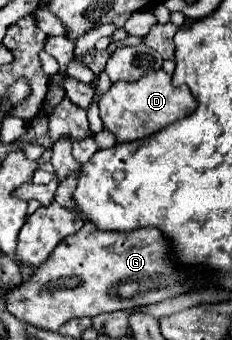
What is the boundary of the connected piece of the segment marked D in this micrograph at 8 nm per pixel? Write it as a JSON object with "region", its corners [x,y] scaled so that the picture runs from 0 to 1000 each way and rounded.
{"region":[[[681,206],[664,218],[629,218],[629,229],[603,229],[595,241],[483,247],[474,265],[440,276],[422,312],[448,376],[500,400],[509,424],[526,424],[664,400],[759,353],[810,341],[845,318],[845,300],[802,253],[741,253],[733,224],[707,206]]]}

